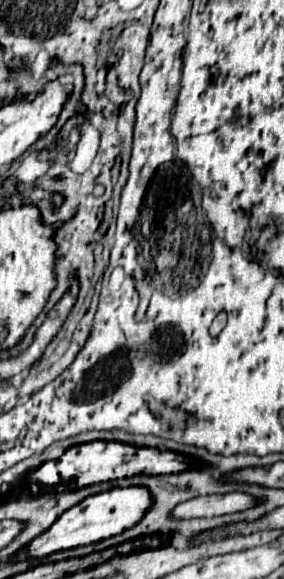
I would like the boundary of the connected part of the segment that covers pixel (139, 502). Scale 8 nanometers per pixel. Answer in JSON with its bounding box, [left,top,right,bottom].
[19,486,151,560]

